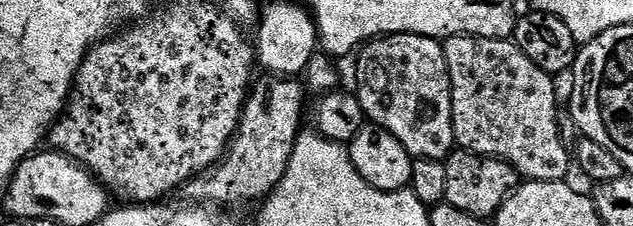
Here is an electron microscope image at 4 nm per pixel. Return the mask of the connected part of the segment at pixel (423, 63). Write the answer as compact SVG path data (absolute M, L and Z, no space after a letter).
M387 34L370 41L356 58L355 93L372 125L391 132L413 159L444 160L454 153L453 93L445 48L438 39Z

